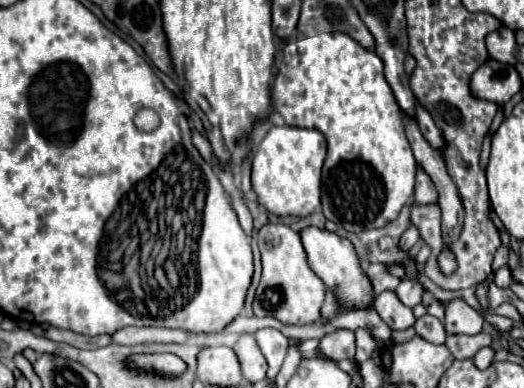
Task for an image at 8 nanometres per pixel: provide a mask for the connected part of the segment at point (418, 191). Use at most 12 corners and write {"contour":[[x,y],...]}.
{"contour":[[417,168],[415,204],[437,204],[431,178]]}

